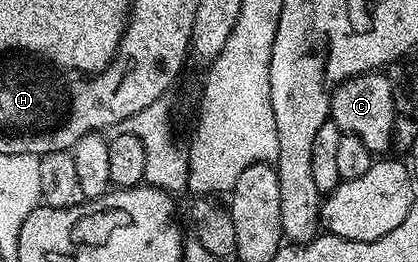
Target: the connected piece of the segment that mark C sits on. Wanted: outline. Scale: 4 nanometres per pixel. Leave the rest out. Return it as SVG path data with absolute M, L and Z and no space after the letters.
M388 74L357 75L339 84L333 91L329 114L342 133L359 137L369 151L385 153L388 152L385 150L393 147L393 126L399 116L393 96L393 82L389 80Z

